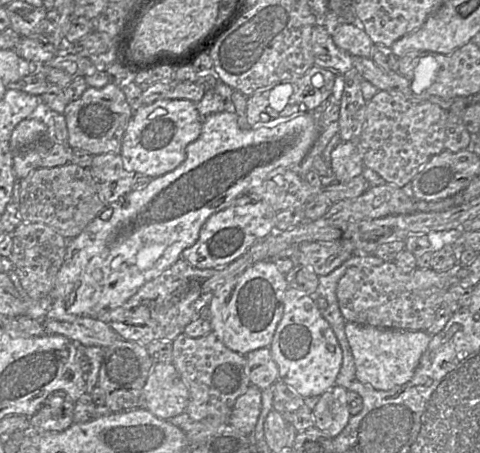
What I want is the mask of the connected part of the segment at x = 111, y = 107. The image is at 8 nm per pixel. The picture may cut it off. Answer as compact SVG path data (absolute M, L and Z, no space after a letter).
M109 82L103 88L88 87L78 100L68 103L64 111L68 130L67 145L92 155L120 155L123 136L133 113L120 86Z

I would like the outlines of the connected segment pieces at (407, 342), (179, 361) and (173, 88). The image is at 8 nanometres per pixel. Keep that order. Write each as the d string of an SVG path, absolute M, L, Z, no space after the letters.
M346 322L345 334L354 357L357 379L380 391L392 390L410 381L432 339L426 331L379 328L353 322Z
M213 332L198 338L191 338L181 333L172 343L172 364L188 389L185 412L195 422L213 416L228 421L237 398L245 393L250 385L246 356L227 348Z
M173 78L151 84L142 92L142 102L149 105L158 100L185 99L197 103L205 93L206 90L200 84L177 81Z

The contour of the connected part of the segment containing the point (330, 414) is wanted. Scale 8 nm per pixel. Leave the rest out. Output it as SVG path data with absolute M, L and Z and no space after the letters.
M333 386L324 392L313 409L314 427L327 432L331 437L338 436L349 422L348 390Z

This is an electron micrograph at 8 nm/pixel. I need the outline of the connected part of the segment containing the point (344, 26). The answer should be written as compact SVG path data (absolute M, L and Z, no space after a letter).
M340 22L333 27L332 39L351 56L372 58L373 42L363 29L352 23Z

